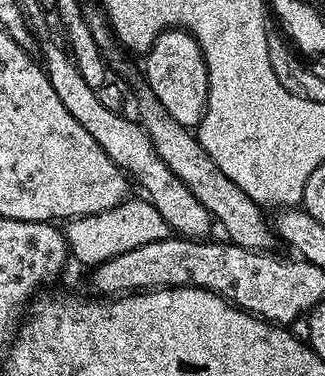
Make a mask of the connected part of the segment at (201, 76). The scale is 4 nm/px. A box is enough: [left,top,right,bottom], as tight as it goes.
[144,28,208,130]

